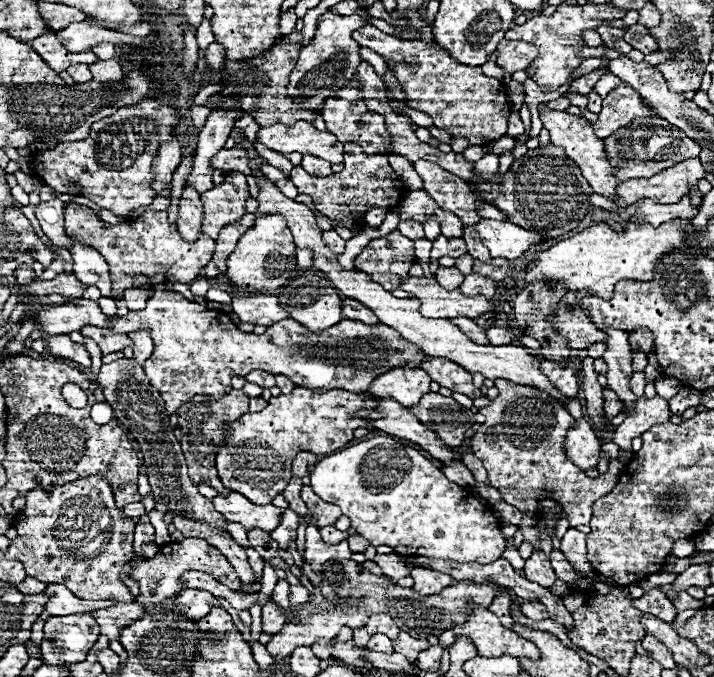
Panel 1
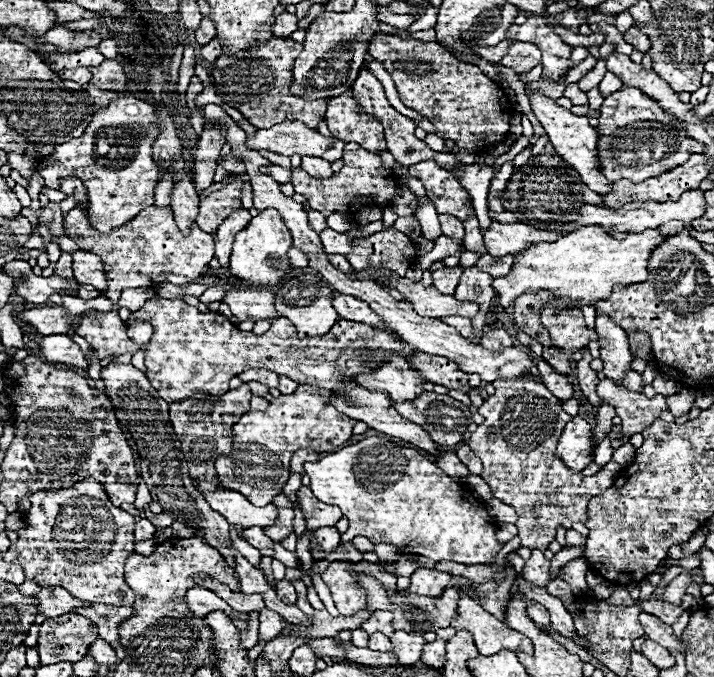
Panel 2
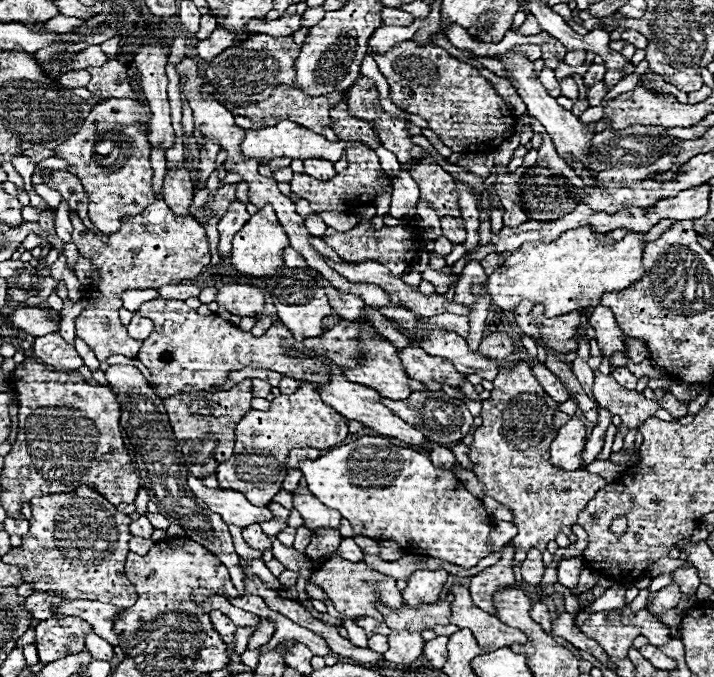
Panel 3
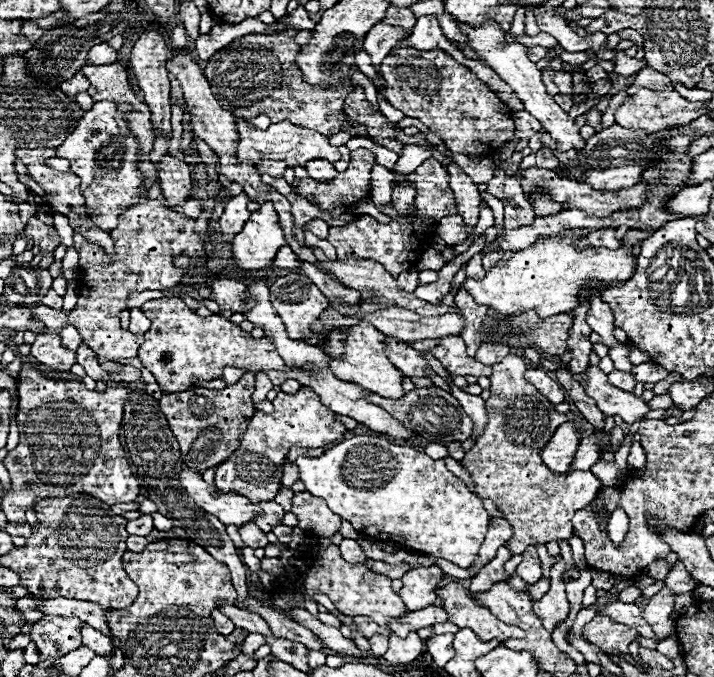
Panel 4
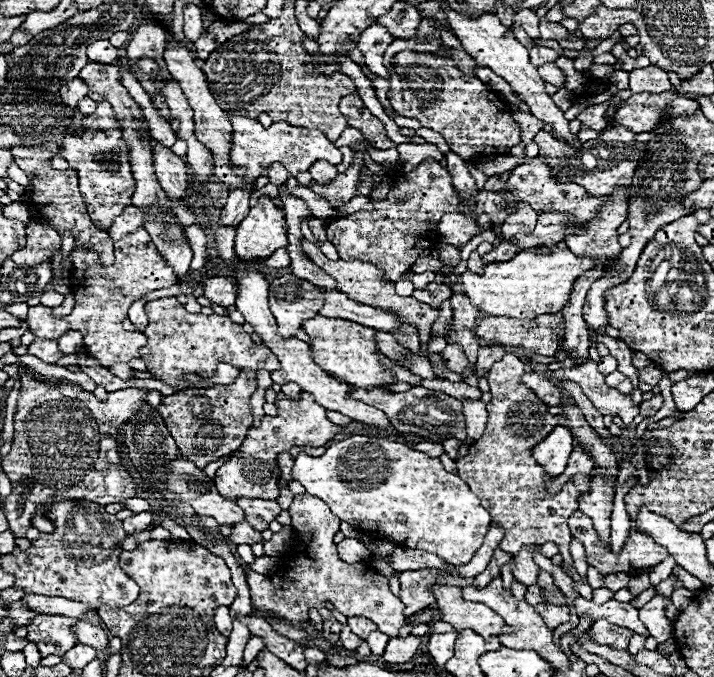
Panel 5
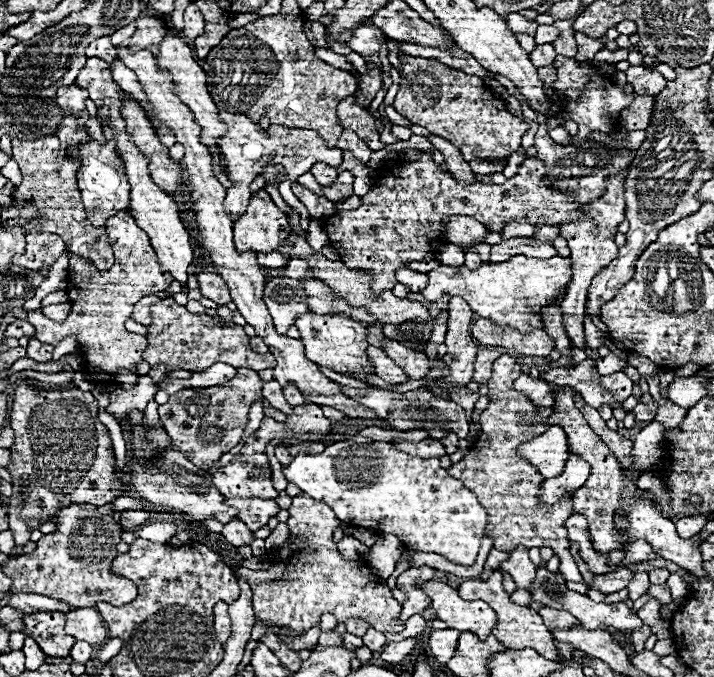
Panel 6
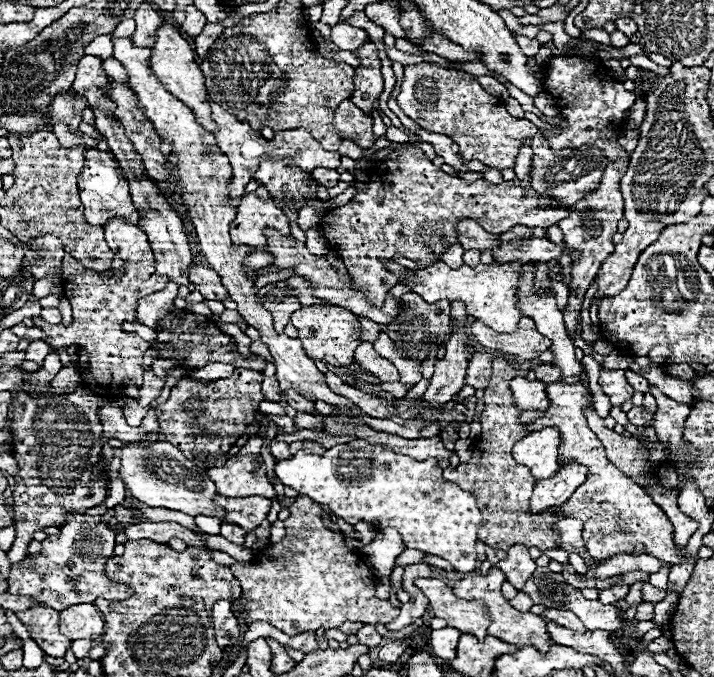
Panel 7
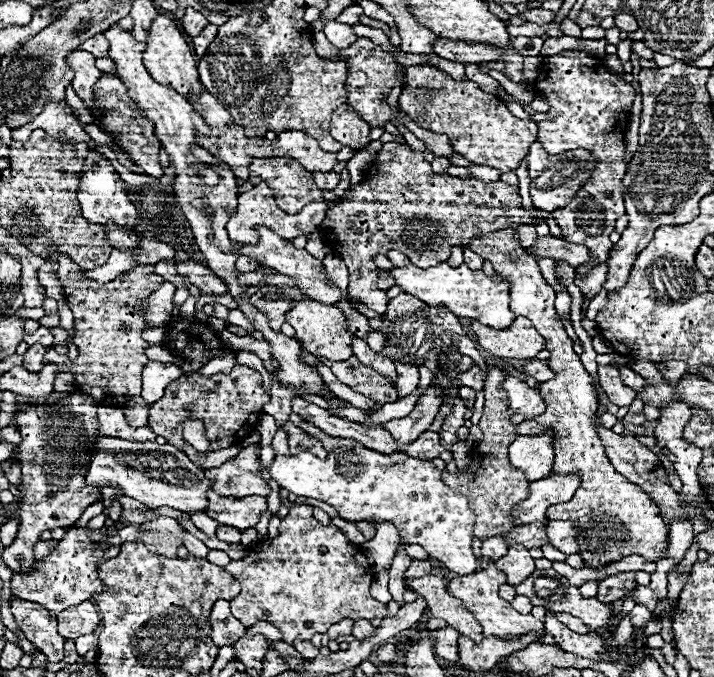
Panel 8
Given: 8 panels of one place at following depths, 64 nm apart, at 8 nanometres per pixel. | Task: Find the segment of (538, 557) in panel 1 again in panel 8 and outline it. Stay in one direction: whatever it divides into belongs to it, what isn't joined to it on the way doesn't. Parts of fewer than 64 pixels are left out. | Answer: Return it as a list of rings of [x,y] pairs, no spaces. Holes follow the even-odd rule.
[[[514,544],[508,548],[508,554],[502,556],[496,566],[508,576],[508,584],[522,584],[528,576],[532,576],[532,572],[536,570],[534,560],[530,558],[528,550],[522,548],[520,544]]]

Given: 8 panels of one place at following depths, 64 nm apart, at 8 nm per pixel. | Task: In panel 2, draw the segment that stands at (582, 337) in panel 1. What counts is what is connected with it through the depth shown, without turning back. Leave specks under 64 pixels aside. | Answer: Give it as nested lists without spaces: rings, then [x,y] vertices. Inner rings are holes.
[[[546,308],[540,314],[542,324],[546,326],[546,330],[550,332],[554,344],[558,344],[558,348],[562,350],[582,350],[584,346],[588,346],[594,340],[600,340],[596,330],[590,330],[584,322],[582,310],[580,308],[572,308],[566,310],[564,314],[554,314],[550,308]]]

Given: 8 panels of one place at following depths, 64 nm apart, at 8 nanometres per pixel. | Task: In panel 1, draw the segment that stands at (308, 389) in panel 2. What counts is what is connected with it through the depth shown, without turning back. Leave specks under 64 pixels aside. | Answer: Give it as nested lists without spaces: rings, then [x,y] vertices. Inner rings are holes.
[[[294,388],[290,394],[272,396],[262,412],[246,412],[240,420],[224,424],[224,446],[216,456],[216,470],[224,486],[232,492],[244,494],[252,504],[270,504],[274,496],[282,494],[292,478],[290,466],[298,452],[330,454],[344,448],[352,440],[356,428],[374,430],[372,420],[380,416],[376,412],[378,402],[372,394],[356,394],[342,388],[328,392],[314,392],[308,388]],[[358,410],[372,410],[370,418],[354,416]]]

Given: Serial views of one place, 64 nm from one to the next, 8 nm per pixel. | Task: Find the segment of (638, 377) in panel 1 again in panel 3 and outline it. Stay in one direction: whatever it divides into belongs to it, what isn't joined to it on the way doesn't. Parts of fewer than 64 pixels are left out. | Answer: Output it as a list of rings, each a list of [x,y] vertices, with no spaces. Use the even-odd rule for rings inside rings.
[[[624,366],[624,368],[616,368],[612,372],[612,378],[616,378],[616,382],[628,390],[636,390],[636,384],[638,384],[638,378]]]

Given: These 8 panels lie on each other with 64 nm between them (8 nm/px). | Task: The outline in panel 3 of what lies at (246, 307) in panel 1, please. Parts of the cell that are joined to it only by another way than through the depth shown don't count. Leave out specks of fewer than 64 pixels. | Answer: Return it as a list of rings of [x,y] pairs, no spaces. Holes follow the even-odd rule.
[[[226,284],[220,288],[220,294],[216,298],[220,306],[224,306],[234,316],[256,316],[264,310],[266,296],[260,288],[246,286],[246,284]]]

